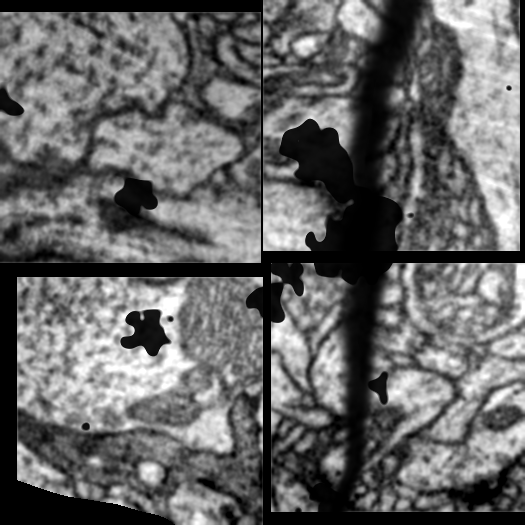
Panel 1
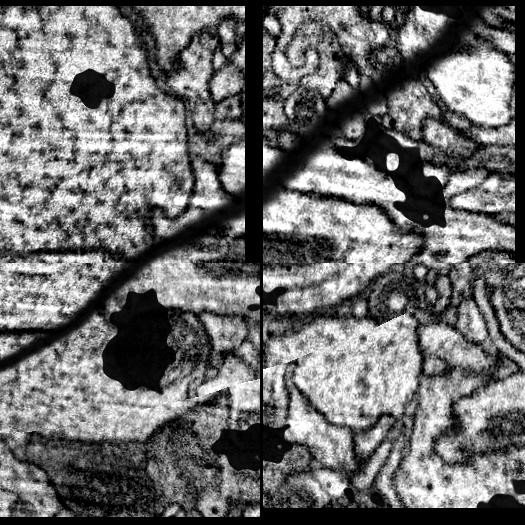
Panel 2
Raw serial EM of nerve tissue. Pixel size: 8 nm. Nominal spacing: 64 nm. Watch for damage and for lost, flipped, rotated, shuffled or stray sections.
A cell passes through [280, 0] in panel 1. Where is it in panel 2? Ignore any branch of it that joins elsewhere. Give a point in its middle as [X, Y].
[229, 81]

